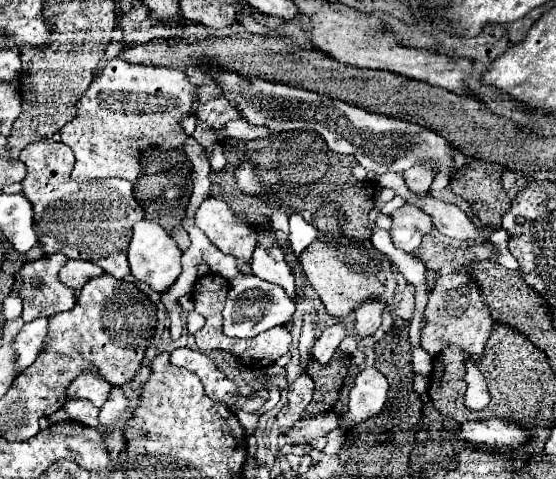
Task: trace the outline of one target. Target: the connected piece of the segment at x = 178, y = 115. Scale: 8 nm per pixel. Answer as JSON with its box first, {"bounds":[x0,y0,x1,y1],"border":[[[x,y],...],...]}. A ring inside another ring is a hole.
{"bounds":[61,58,197,182],"border":[[[113,58],[99,78],[95,78],[87,92],[79,100],[77,116],[61,128],[61,142],[71,146],[75,152],[75,170],[71,178],[77,182],[93,178],[123,178],[135,182],[143,172],[141,154],[149,148],[159,150],[181,150],[187,142],[187,134],[181,122],[191,114],[191,106],[197,100],[197,86],[191,84],[189,76],[179,68],[153,68],[129,64],[121,58]]]}

